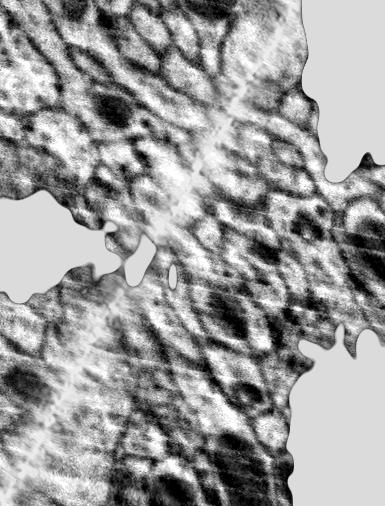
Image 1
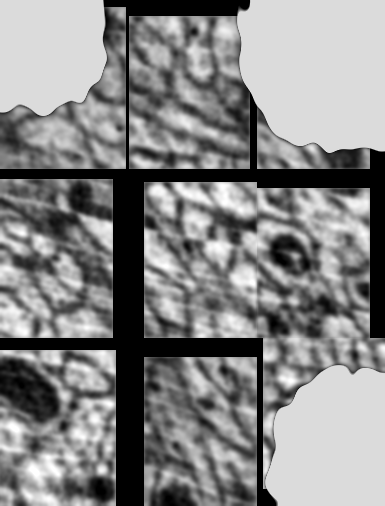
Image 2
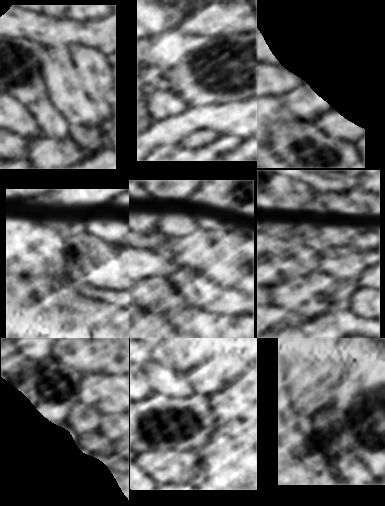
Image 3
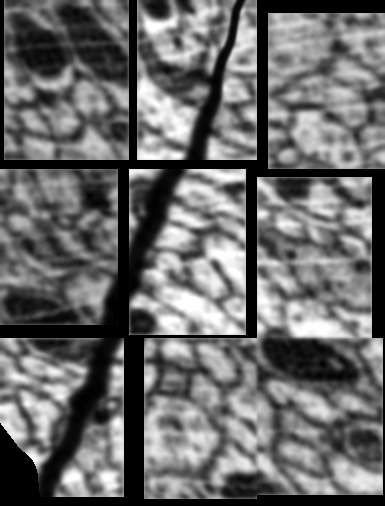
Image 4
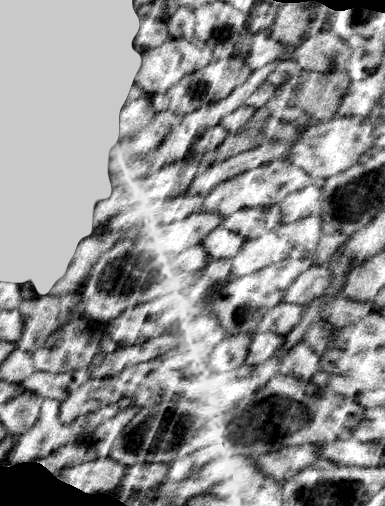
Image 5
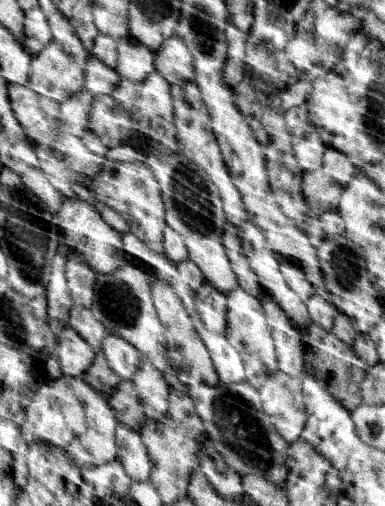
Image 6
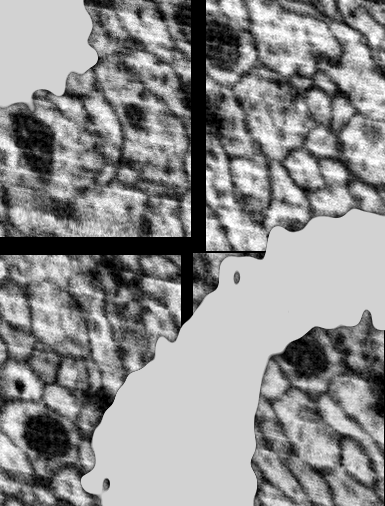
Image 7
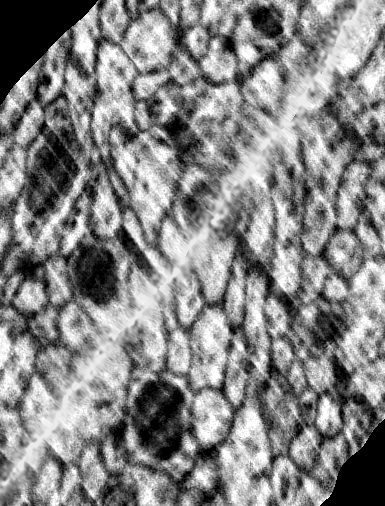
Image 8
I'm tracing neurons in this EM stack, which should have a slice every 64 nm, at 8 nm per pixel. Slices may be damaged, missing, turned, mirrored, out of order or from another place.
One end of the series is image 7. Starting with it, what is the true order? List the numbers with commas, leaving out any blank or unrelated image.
7, 8, 6, 4, 5, 1, 3, 2

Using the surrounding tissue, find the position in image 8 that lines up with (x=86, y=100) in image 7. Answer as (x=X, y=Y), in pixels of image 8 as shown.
(x=350, y=223)

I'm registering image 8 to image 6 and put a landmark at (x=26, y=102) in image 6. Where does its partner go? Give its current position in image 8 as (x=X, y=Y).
(x=108, y=51)

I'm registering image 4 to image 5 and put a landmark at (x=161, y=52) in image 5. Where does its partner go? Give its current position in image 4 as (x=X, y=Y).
(x=335, y=132)

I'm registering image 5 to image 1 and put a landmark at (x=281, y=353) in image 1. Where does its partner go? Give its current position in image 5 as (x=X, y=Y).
(x=72, y=322)

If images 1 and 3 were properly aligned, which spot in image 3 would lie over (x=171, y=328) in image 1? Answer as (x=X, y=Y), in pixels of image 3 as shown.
(x=217, y=325)

